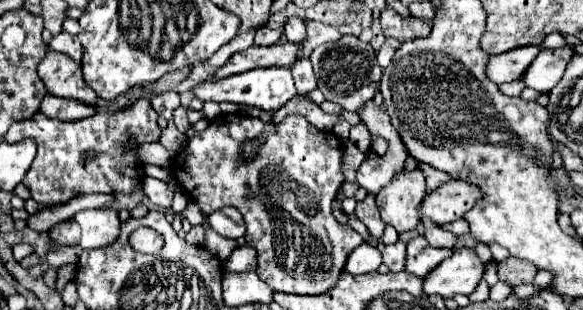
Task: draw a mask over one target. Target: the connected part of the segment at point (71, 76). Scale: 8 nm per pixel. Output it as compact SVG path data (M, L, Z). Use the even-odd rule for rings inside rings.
M50 49L38 65L38 75L44 81L48 93L96 105L96 93L88 89L86 81L82 79L80 65L72 61L68 55Z

